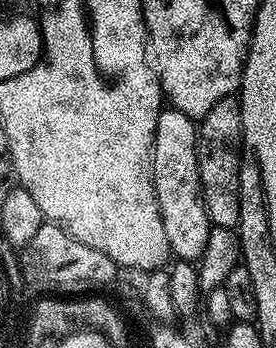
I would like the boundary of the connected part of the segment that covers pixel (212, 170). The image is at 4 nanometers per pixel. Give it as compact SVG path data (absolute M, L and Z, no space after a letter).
M239 97L223 98L206 112L206 116L199 119L196 131L196 155L198 156L198 176L200 177L200 195L208 213L208 220L213 227L235 230L238 224L238 212L242 205L238 192L238 172L242 161L242 143L244 142L244 129L242 128L242 108Z

